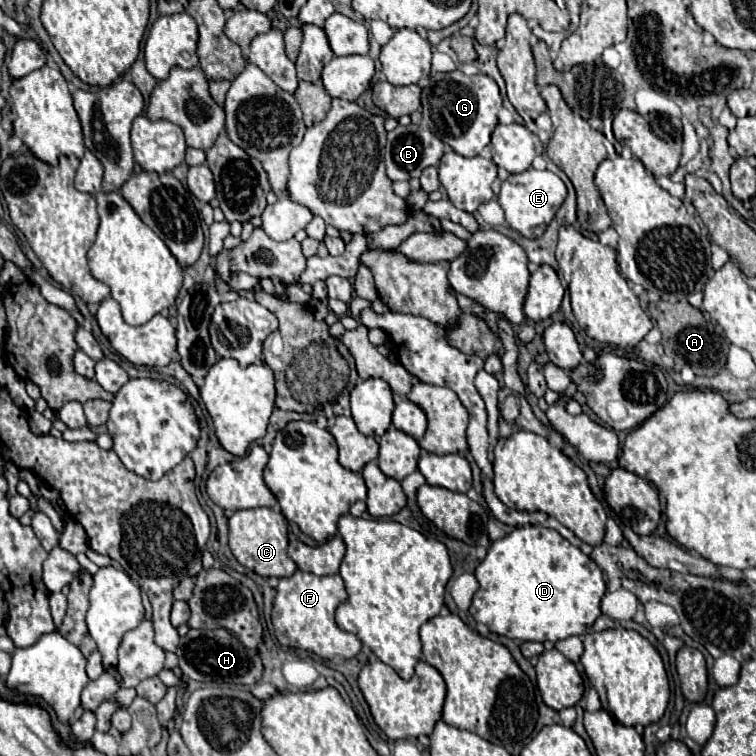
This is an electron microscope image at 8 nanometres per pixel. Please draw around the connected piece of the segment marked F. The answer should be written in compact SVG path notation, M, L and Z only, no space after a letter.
M297 570L289 578L281 578L277 586L277 596L273 604L273 628L281 646L299 648L313 652L325 660L341 656L345 660L355 658L361 652L361 642L355 634L343 632L335 624L335 610L339 604L347 602L347 590L339 574L335 576L315 576Z

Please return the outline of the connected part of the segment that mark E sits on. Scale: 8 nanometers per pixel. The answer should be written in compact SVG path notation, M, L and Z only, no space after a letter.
M529 168L521 174L511 174L501 184L499 204L503 206L505 220L513 230L521 232L525 238L537 238L549 226L551 218L557 214L557 210L563 204L565 196L567 196L567 188L565 188L563 180L557 174L553 174L549 170Z

